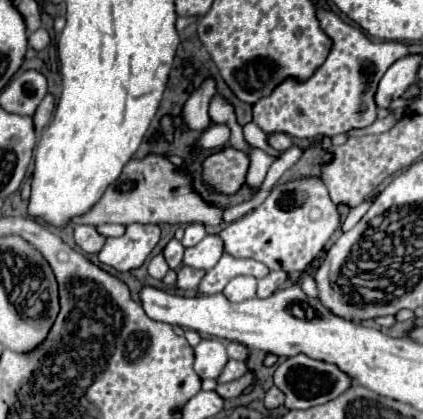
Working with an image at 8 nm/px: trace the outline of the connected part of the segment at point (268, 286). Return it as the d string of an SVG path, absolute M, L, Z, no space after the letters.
M270 272L266 278L258 280L258 298L268 298L272 296L280 286L286 284L286 272Z

